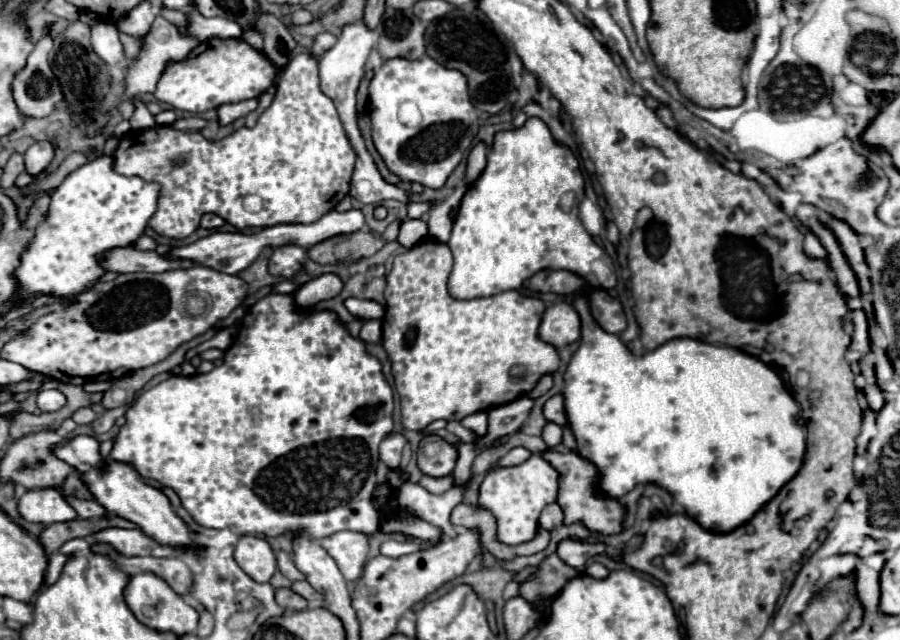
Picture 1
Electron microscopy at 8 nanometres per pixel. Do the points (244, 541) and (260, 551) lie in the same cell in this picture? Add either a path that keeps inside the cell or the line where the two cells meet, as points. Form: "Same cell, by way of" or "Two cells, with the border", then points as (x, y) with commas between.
Same cell, by way of (247, 551), (254, 553)

